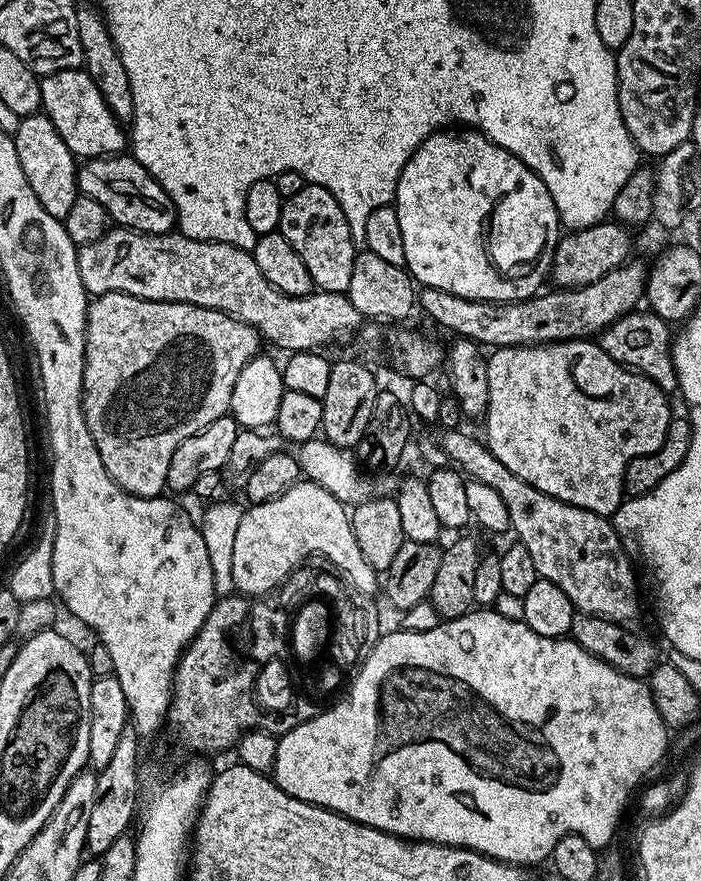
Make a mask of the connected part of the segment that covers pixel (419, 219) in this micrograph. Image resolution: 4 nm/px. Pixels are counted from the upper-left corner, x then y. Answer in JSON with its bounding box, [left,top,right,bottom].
[394,126,562,304]

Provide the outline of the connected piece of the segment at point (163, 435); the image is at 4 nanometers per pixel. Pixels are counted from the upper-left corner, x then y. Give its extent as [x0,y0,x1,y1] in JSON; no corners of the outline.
[82,292,262,496]

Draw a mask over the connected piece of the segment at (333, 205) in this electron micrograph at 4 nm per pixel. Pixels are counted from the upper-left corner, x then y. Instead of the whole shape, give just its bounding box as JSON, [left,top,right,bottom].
[278,183,358,293]

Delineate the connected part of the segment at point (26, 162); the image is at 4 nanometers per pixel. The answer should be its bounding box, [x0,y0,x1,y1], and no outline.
[14,114,78,222]

